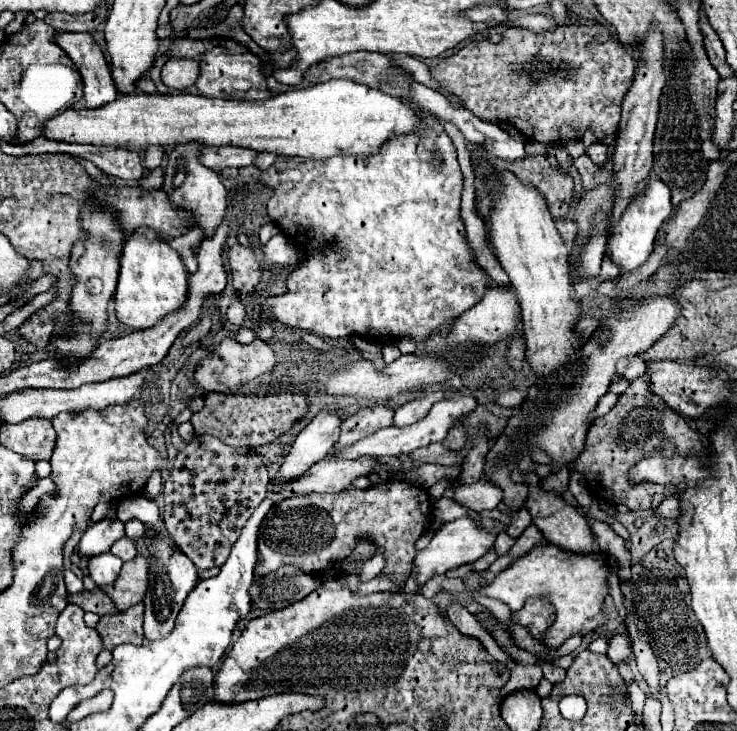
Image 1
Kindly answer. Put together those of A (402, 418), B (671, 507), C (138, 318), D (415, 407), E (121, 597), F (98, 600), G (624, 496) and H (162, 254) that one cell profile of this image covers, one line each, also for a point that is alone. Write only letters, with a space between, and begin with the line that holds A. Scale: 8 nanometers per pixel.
A D
B
C H
E
F
G

